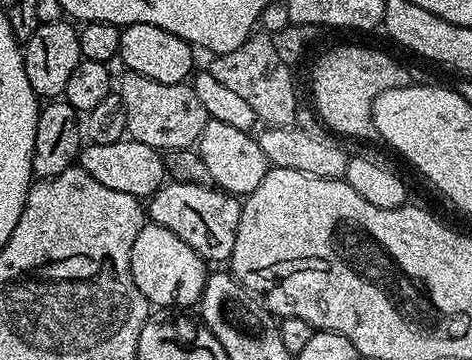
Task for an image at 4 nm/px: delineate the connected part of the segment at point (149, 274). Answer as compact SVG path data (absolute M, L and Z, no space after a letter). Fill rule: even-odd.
M143 224L140 235L136 235L136 243L132 243L132 279L136 279L136 287L140 287L144 299L151 306L197 306L202 300L207 276L207 262L203 261L199 253L192 251L184 239L172 235L168 227Z

